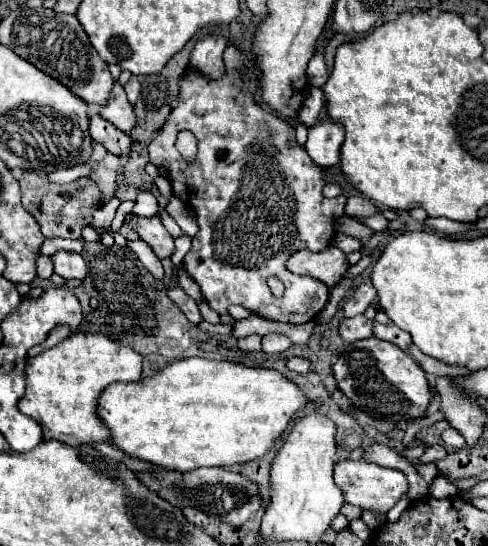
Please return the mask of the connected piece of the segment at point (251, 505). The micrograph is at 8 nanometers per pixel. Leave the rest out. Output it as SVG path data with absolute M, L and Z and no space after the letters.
M200 467L194 471L186 471L186 473L154 469L154 471L146 471L144 475L138 475L138 479L148 489L158 493L162 499L170 501L172 505L176 505L180 509L192 505L192 507L204 511L206 515L220 517L222 521L226 521L234 527L240 527L242 523L246 523L262 507L262 497L258 495L258 483L250 481L242 473L228 471L222 467L212 467L212 469Z

